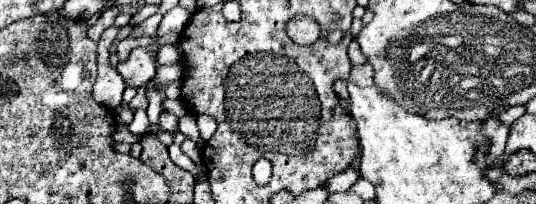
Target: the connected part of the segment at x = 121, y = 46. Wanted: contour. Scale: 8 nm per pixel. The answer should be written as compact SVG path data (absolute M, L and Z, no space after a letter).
M132 37L122 39L122 41L118 43L118 49L116 49L116 53L118 53L118 61L120 61L120 63L126 61L126 57L128 57L130 51L132 51L132 47L134 47L134 45L142 45L142 43L146 43L142 37L140 37L140 39L132 39Z

